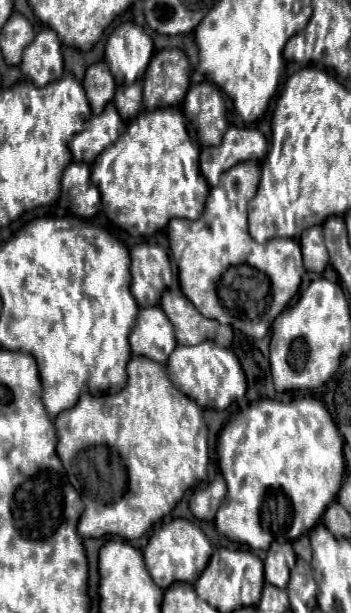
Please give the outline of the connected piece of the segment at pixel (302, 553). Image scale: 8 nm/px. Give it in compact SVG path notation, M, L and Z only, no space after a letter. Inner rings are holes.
M304 534L304 536L296 538L296 542L292 542L292 548L294 548L294 552L296 552L296 556L298 556L298 558L302 558L302 560L310 562L310 558L312 558L312 548L310 548L308 534Z

